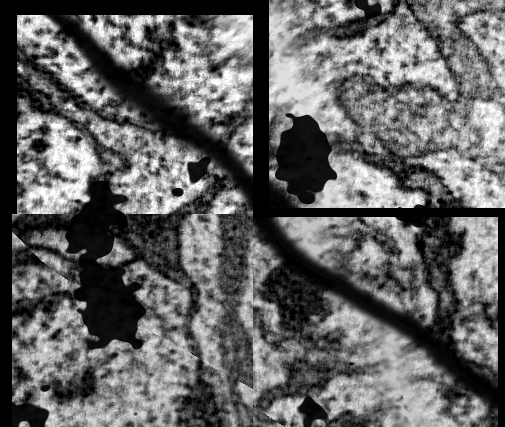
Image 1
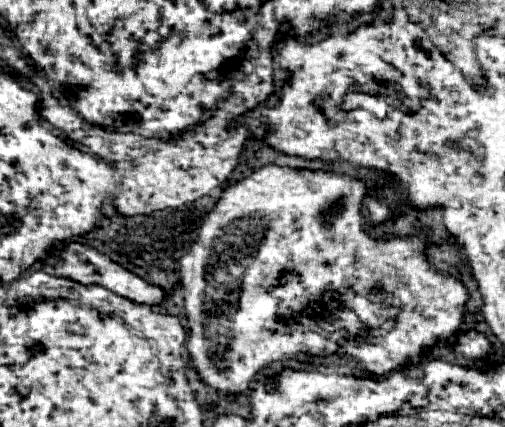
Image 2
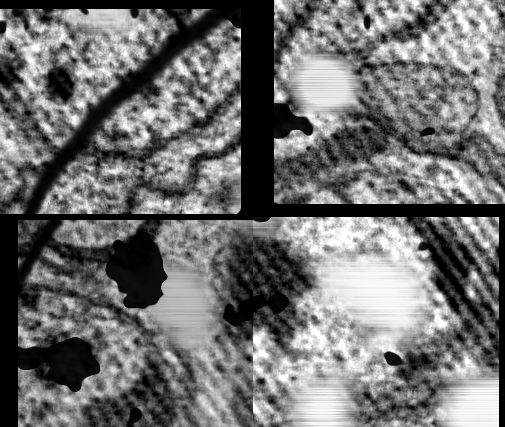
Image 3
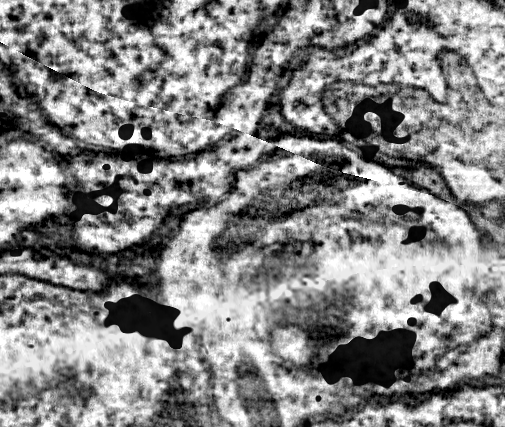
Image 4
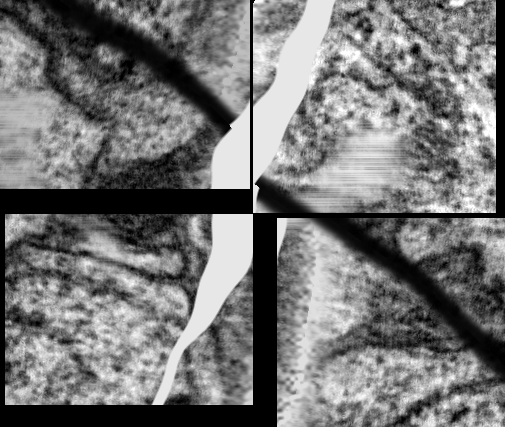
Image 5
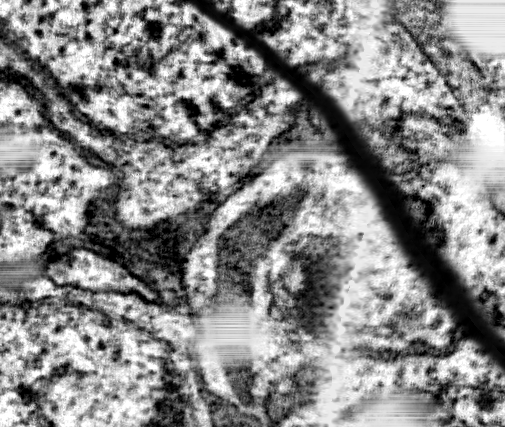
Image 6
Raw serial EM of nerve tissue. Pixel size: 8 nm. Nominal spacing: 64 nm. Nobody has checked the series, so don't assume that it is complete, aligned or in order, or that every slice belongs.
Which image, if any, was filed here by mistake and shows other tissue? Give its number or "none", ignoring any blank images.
none

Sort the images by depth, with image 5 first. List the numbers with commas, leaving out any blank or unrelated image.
5, 2, 6, 1, 4, 3

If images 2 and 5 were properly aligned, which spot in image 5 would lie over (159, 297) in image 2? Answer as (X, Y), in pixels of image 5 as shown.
(157, 261)

